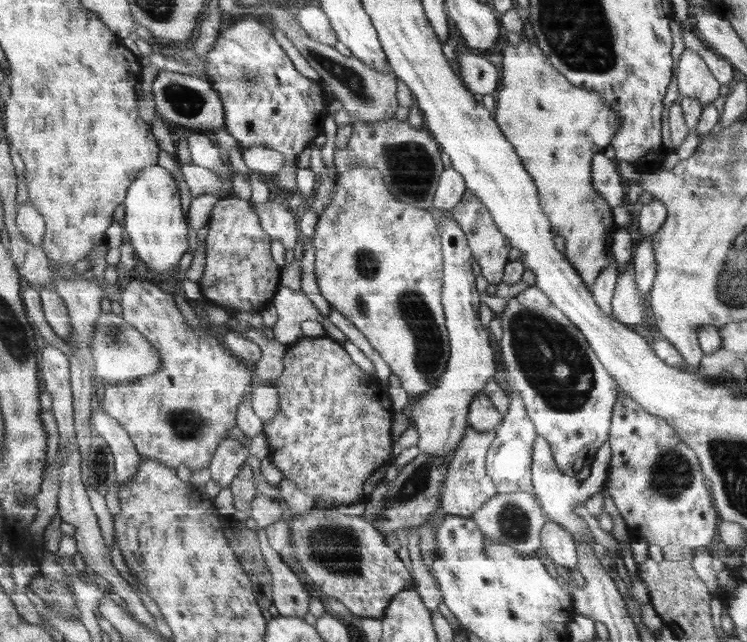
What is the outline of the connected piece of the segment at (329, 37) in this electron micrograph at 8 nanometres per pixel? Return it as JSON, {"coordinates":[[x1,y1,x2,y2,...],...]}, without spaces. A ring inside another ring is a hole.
{"coordinates":[[306,5,299,10,296,18,311,38,331,46,340,41,328,14,321,9,321,6]]}

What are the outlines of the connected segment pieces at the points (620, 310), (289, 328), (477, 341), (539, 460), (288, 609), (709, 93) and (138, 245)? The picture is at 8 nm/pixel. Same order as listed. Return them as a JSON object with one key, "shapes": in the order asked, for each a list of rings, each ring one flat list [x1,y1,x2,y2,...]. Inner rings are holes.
{"shapes":[[[624,266,616,277,616,284,610,300,611,316,632,329,645,326,642,302,633,282,631,266]],[[279,285,273,302,278,310,278,321,273,328,274,339,288,348,304,338,301,322,305,320,316,320,321,323,328,332,327,336,335,342,343,346,347,342,344,332,335,326,333,321,321,314,304,290,293,291,291,288]],[[439,209,432,210,438,221,442,248,444,251,444,289,442,292,446,312,450,346,452,353,444,376,437,381,436,387,426,392,411,406,414,427,419,434,417,446,421,453,440,459,451,458,465,436,469,422,469,411,474,396,484,390,490,378,497,374,495,350,491,346,489,330,483,328,479,316,479,293,473,274,473,253,468,238,453,216]],[[540,436,534,438,531,460,530,475,533,486,532,494,536,496,536,501,539,503,540,509,543,511,546,519,557,523,560,527,564,527,574,540,575,546,585,543,592,547,594,542,591,533,589,533,589,529,587,529,587,525,583,519,573,513,573,507,583,505,585,500,592,494,595,494,595,492,601,493,604,489,610,465,609,443,605,441,599,446,597,455,589,464,590,473,583,482,577,482,575,477,569,478,569,475,563,474,556,466,556,461,552,457,551,447,548,441]],[[265,528,257,529,262,553,271,568,274,584,274,606,286,617,305,618,309,614,309,592,305,590,304,578,289,569,279,553,272,547]],[[685,49,680,54,674,74,681,96,694,98,702,107,719,96,719,82,695,51]],[[159,165,140,170,136,181,128,188,128,197,124,205,126,208,123,224,125,229,124,235,135,248,141,262,152,272,162,277,165,276,167,280,171,280,172,277,174,279,181,278,185,262,189,256,187,252,189,250,187,236,189,236,190,223,187,223,188,216,183,214,181,196,179,196,179,184,171,176,171,172]]]}

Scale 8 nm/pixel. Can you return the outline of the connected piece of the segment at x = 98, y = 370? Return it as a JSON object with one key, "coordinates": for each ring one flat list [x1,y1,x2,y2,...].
{"coordinates":[[111,312,102,313,97,319,91,353,94,358,95,374,99,374,103,380,111,382,111,385,155,374,162,369,162,356,157,352,157,348,134,326,131,326,124,319,123,314,118,316]]}

